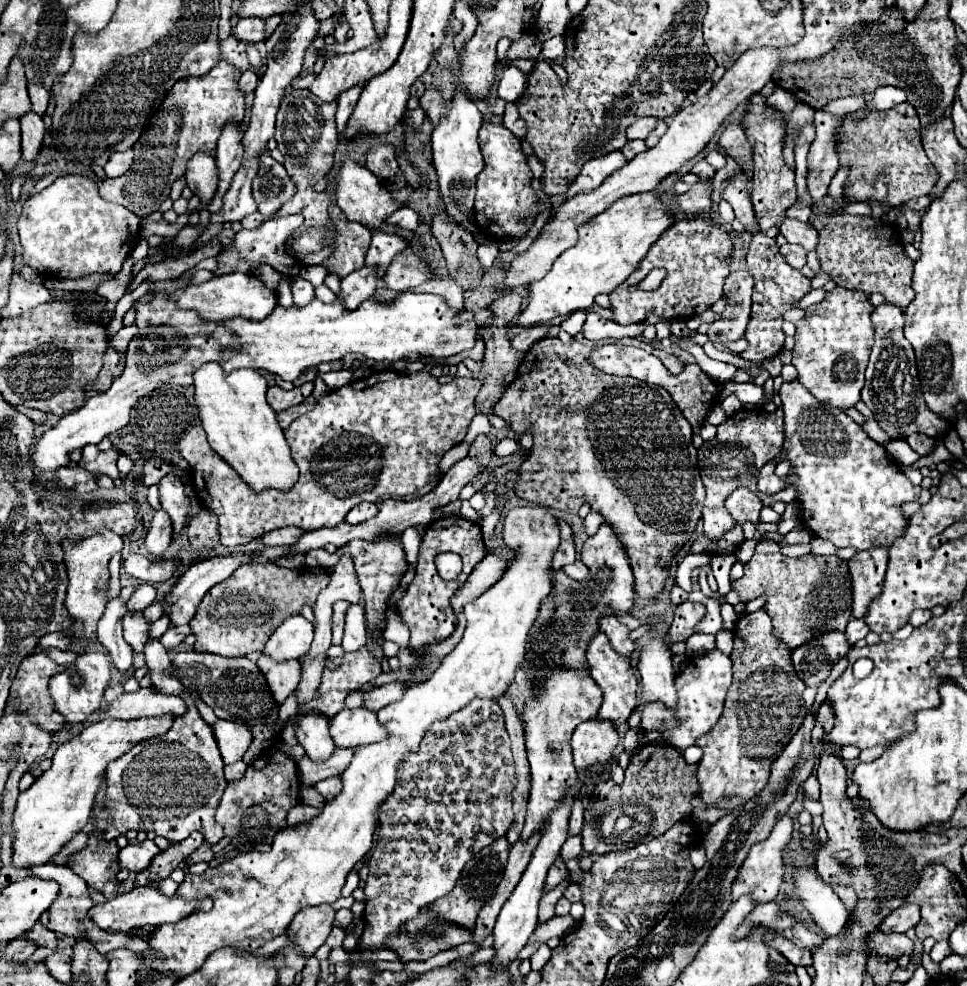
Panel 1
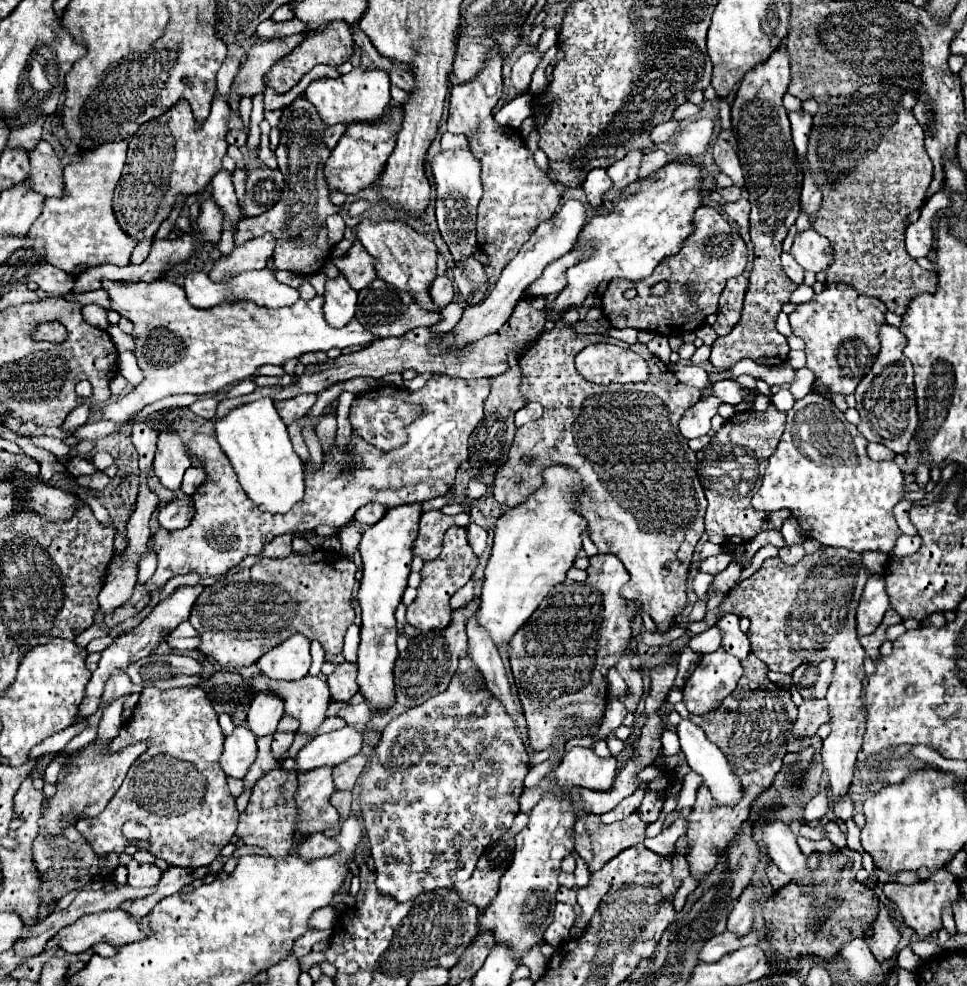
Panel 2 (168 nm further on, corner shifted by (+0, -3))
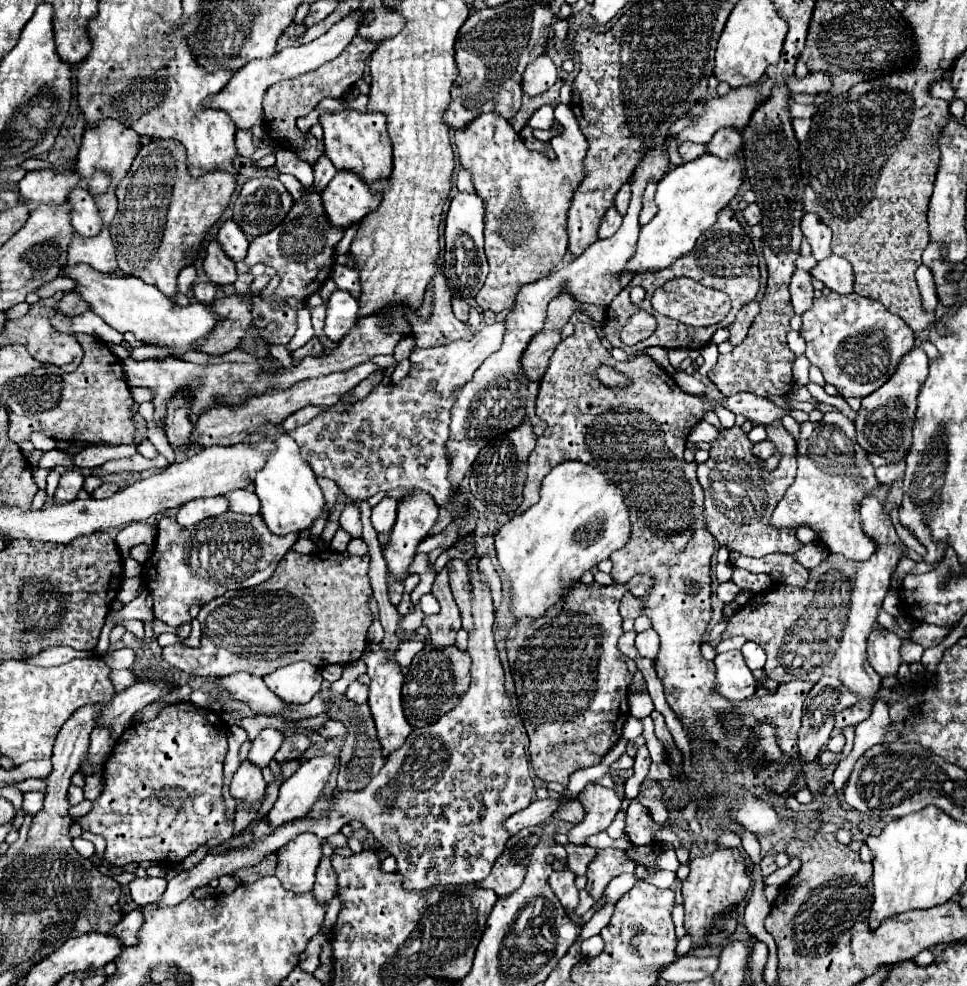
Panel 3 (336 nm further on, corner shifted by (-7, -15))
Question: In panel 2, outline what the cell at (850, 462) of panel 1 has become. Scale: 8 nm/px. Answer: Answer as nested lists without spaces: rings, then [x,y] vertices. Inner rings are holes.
[[[808,394],[806,398],[802,400],[796,400],[794,408],[788,412],[788,420],[786,420],[786,430],[782,434],[782,440],[776,448],[776,452],[770,456],[770,462],[768,462],[768,468],[766,468],[766,474],[764,474],[764,482],[762,482],[762,488],[758,490],[758,494],[754,494],[752,498],[752,506],[754,510],[758,512],[776,512],[776,510],[790,510],[794,518],[798,518],[802,530],[806,532],[808,538],[814,538],[818,540],[820,544],[824,546],[842,546],[846,550],[854,550],[854,552],[868,552],[868,550],[878,550],[878,552],[890,552],[896,544],[896,540],[902,536],[902,530],[898,528],[896,520],[894,520],[894,514],[892,514],[892,508],[900,502],[900,498],[906,494],[904,492],[904,476],[900,472],[900,468],[894,464],[894,462],[874,462],[868,458],[866,454],[866,440],[864,436],[856,430],[854,424],[850,424],[846,418],[844,418],[844,412],[840,412],[828,398],[820,396],[820,394]]]

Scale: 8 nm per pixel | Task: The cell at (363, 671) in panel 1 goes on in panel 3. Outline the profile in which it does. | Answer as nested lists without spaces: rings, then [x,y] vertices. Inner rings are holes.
[[[355,680],[355,682],[349,684],[349,690],[347,690],[345,696],[347,696],[347,700],[351,700],[355,704],[365,704],[367,702],[367,692],[369,692],[369,688]]]

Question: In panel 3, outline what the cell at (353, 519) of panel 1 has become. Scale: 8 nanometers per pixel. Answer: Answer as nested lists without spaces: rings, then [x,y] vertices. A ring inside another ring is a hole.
[[[383,498],[373,508],[373,514],[371,514],[373,528],[379,534],[389,534],[393,524],[395,524],[395,518],[397,518],[397,500],[393,500],[393,498]]]

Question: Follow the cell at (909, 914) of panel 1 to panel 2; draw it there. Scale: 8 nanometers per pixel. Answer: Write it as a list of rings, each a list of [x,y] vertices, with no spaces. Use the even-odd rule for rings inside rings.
[[[882,906],[874,932],[872,932],[872,938],[868,938],[866,944],[870,946],[874,958],[878,962],[884,962],[894,956],[898,942],[900,942],[900,930],[894,926],[892,918],[888,916],[888,910]]]

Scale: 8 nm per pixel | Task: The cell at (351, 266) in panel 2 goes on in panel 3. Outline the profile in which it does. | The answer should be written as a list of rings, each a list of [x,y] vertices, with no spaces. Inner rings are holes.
[[[335,264],[333,280],[337,288],[351,292],[355,298],[361,296],[361,280],[359,280],[359,266],[341,266]]]

